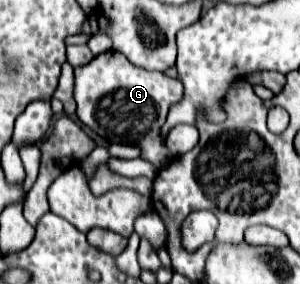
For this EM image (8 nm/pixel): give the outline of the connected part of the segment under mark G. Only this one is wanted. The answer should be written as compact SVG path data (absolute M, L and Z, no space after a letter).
M106 51L94 57L88 65L76 67L74 73L74 101L78 107L78 119L110 143L140 145L142 155L146 155L146 159L156 169L162 169L170 161L170 151L160 139L160 127L164 125L172 103L180 101L184 93L180 81L160 71L146 71L136 67L116 51Z

